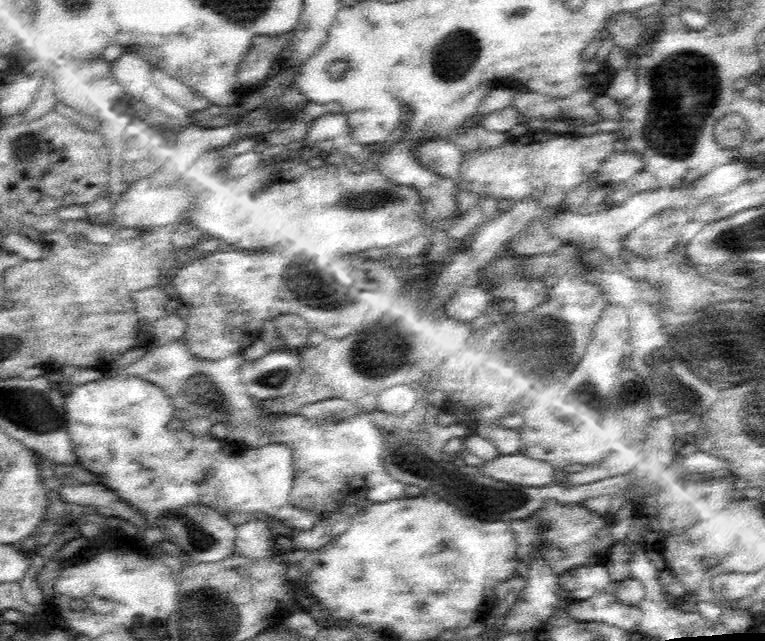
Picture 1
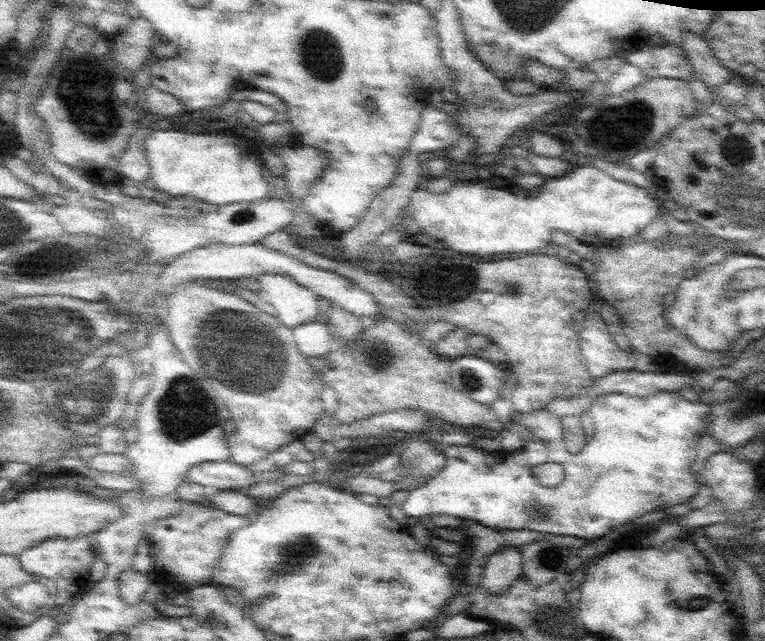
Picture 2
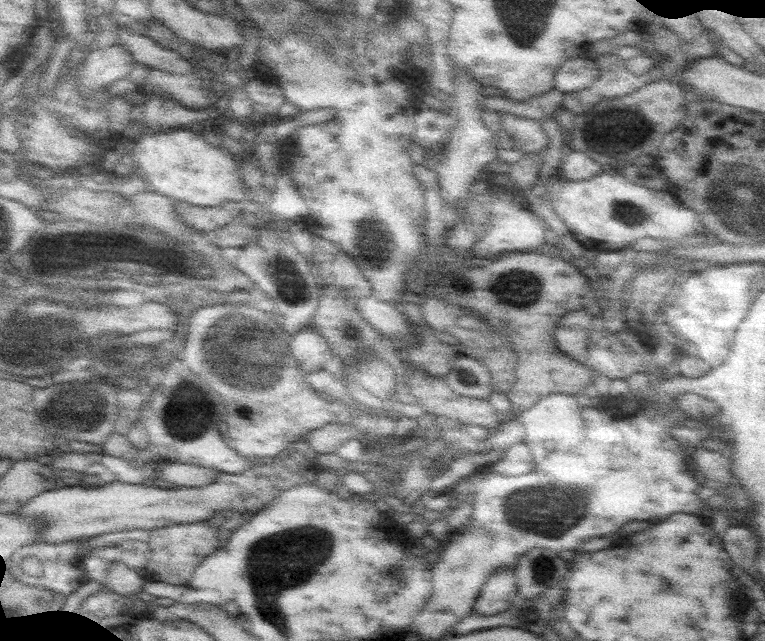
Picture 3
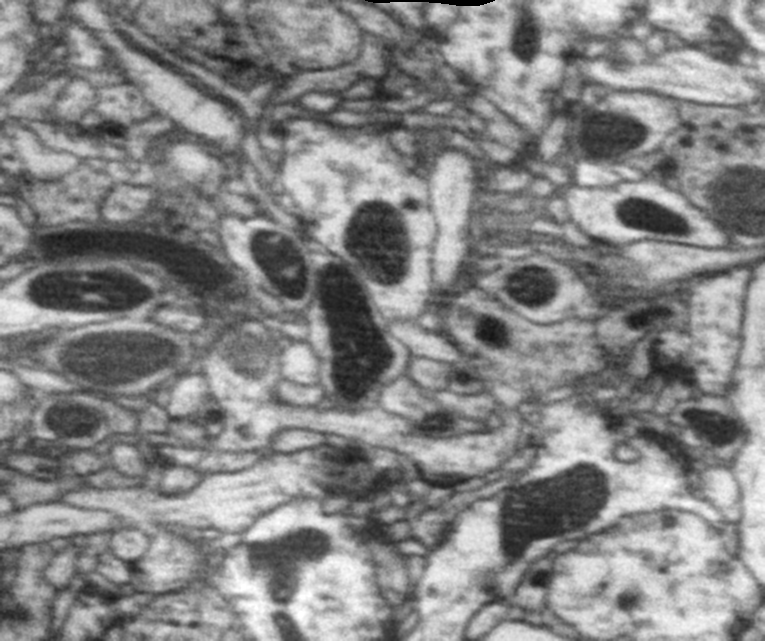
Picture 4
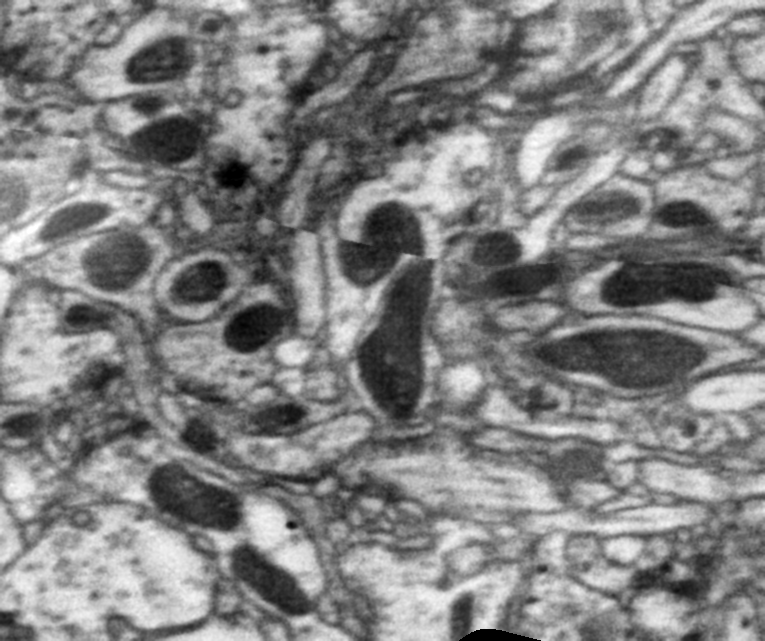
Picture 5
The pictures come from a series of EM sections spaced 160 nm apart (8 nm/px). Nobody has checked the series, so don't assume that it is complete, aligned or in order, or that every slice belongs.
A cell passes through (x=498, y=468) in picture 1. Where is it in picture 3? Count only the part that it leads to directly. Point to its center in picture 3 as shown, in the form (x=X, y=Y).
(x=178, y=475)

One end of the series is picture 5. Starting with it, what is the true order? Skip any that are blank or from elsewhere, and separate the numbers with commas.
5, 4, 3, 2, 1

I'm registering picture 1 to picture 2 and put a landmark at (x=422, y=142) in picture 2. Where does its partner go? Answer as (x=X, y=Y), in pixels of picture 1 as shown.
(x=347, y=146)

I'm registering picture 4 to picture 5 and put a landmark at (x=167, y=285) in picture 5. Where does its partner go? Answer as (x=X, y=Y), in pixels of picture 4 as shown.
(x=587, y=287)

